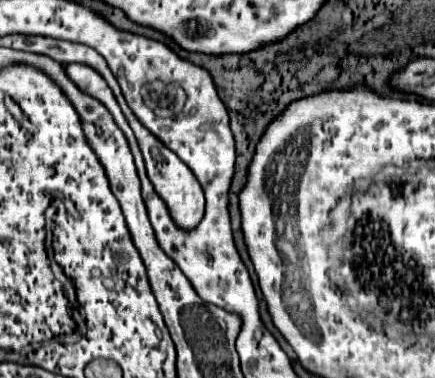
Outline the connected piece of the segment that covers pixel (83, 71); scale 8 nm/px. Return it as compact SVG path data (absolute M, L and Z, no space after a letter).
M68 64L64 70L66 70L68 78L70 78L84 94L96 98L98 102L102 102L102 104L108 108L108 112L112 114L114 122L118 124L118 128L120 128L122 132L130 130L130 126L128 126L124 114L122 114L122 110L120 110L120 106L118 106L112 90L108 88L108 84L104 82L104 78L100 78L100 74L98 74L96 70L92 70L90 66L82 66L82 64Z

